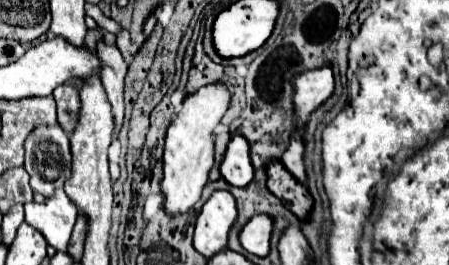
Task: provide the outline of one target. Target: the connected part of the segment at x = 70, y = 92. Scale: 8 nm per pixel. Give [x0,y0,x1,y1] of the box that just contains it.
[53,85,79,135]

